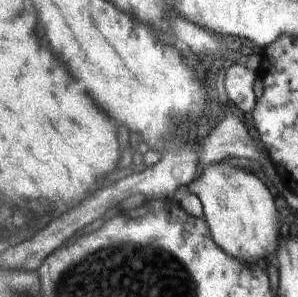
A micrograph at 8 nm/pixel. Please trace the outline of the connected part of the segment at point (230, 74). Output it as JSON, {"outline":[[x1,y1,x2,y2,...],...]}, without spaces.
{"outline":[[227,64,226,75,224,75,224,87,226,97,232,105,238,105,237,113,252,112,257,103,254,94,254,84,258,72,247,69,244,65]]}

